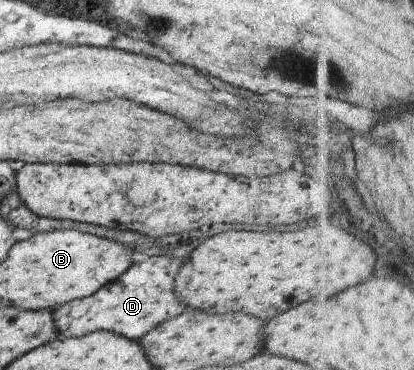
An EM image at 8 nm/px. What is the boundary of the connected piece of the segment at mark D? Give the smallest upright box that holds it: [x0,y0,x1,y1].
[52,255,183,340]

